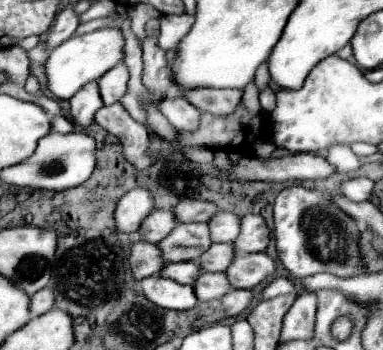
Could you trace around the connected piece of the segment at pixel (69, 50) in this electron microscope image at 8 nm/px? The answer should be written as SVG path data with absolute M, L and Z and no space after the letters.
M111 26L109 28L99 28L99 30L95 30L91 34L85 34L85 36L69 38L67 42L59 44L51 52L51 56L45 64L49 90L53 92L53 96L57 100L69 100L85 84L89 84L93 80L99 80L105 72L109 72L115 64L119 64L125 56L123 46L125 46L125 40L123 40L121 30L111 28Z

